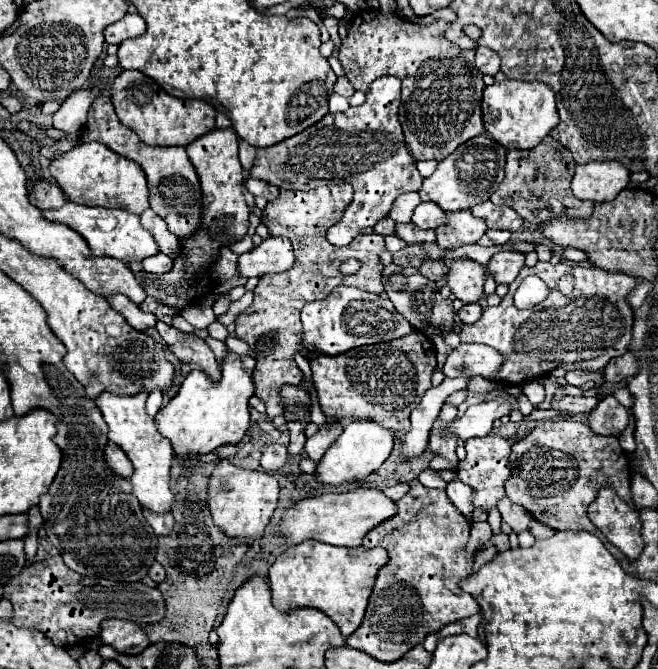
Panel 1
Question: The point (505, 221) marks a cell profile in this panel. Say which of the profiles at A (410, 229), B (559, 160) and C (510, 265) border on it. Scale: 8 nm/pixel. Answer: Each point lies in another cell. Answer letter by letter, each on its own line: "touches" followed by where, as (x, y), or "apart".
A: apart
B: touches (508, 207)
C: apart

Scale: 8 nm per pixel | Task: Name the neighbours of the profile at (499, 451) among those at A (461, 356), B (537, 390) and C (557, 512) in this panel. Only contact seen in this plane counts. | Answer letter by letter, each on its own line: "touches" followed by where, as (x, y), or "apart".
A: apart
B: apart
C: touches (510, 468)

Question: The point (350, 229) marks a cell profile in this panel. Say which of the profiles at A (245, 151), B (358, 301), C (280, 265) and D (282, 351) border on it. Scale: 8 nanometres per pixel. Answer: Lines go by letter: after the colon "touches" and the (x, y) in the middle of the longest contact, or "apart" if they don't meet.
A: touches (253, 160)
B: apart
C: apart
D: touches (341, 215)

